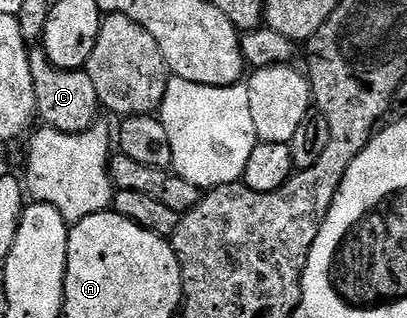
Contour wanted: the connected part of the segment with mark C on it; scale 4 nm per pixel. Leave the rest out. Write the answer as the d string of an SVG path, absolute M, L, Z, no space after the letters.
M43 48L29 49L30 72L34 76L34 92L36 93L36 112L39 121L49 130L77 134L83 130L89 130L98 120L96 113L101 113L102 107L98 100L98 92L94 92L94 80L90 80L87 69L63 70L54 64L46 56Z

